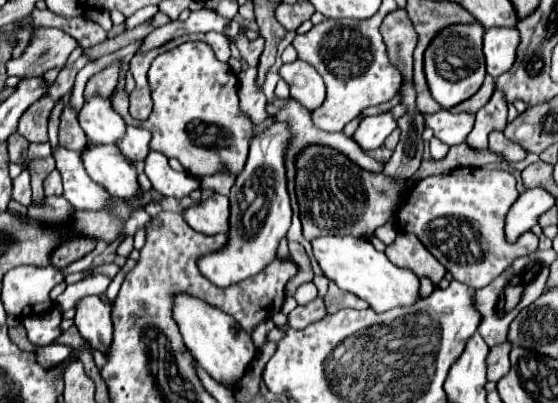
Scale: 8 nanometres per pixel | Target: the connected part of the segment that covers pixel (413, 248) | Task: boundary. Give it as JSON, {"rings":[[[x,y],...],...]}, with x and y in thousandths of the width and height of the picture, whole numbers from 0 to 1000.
{"rings":[[[713,576],[710,596],[699,610],[692,610],[688,630],[703,655],[735,665],[742,680],[749,680],[749,690],[767,685],[778,705],[785,705],[799,680],[799,665],[760,615],[760,605],[749,600],[742,581]]]}

